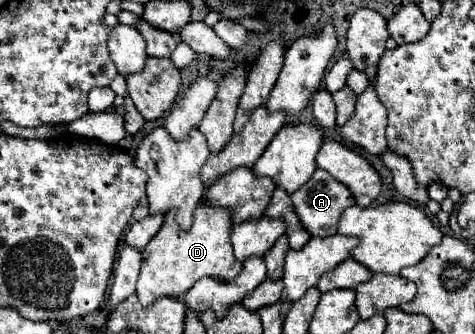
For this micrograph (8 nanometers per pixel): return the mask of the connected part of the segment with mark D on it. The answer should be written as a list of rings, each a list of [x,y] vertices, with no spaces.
[[[199,205],[189,231],[183,231],[177,225],[173,213],[167,213],[163,227],[153,237],[153,241],[149,241],[143,253],[143,265],[137,281],[137,297],[141,305],[149,307],[161,297],[179,299],[193,287],[193,283],[203,277],[233,281],[241,273],[243,265],[233,255],[229,233],[231,225],[229,213],[225,213],[225,209],[205,209],[205,205]]]

